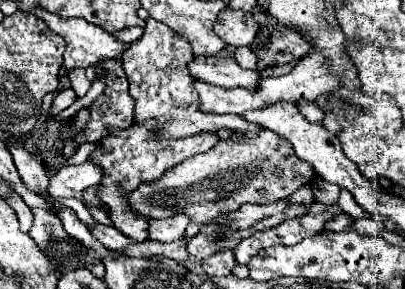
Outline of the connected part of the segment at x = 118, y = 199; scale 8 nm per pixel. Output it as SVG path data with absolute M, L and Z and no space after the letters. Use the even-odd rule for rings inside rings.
M133 123L129 129L115 129L109 137L101 141L101 149L93 153L93 161L103 167L103 181L99 189L101 201L109 207L109 217L115 223L115 229L119 229L123 235L145 241L147 239L147 219L133 215L129 209L129 203L125 199L127 191L133 191L145 181L159 179L167 169L175 167L177 163L193 157L195 153L205 153L219 141L217 133L203 131L203 135L189 135L187 139L159 139L155 135L155 123Z

